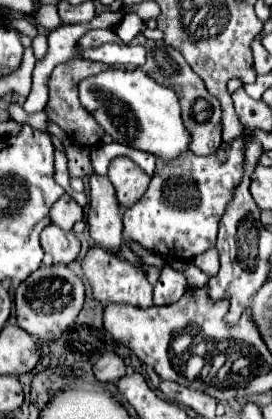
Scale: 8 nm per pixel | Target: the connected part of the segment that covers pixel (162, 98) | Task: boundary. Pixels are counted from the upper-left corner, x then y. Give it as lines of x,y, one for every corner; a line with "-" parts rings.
104,70
98,76
82,80
78,86
78,92
80,92
82,106
96,118
96,122
106,130
106,134
110,134
116,142
154,154
160,160
174,160
182,152
188,150
190,134
184,128
176,92
168,90
166,86
160,86
158,82
152,82
152,78
148,78
148,74
144,74
142,70
132,70
132,72
130,70

